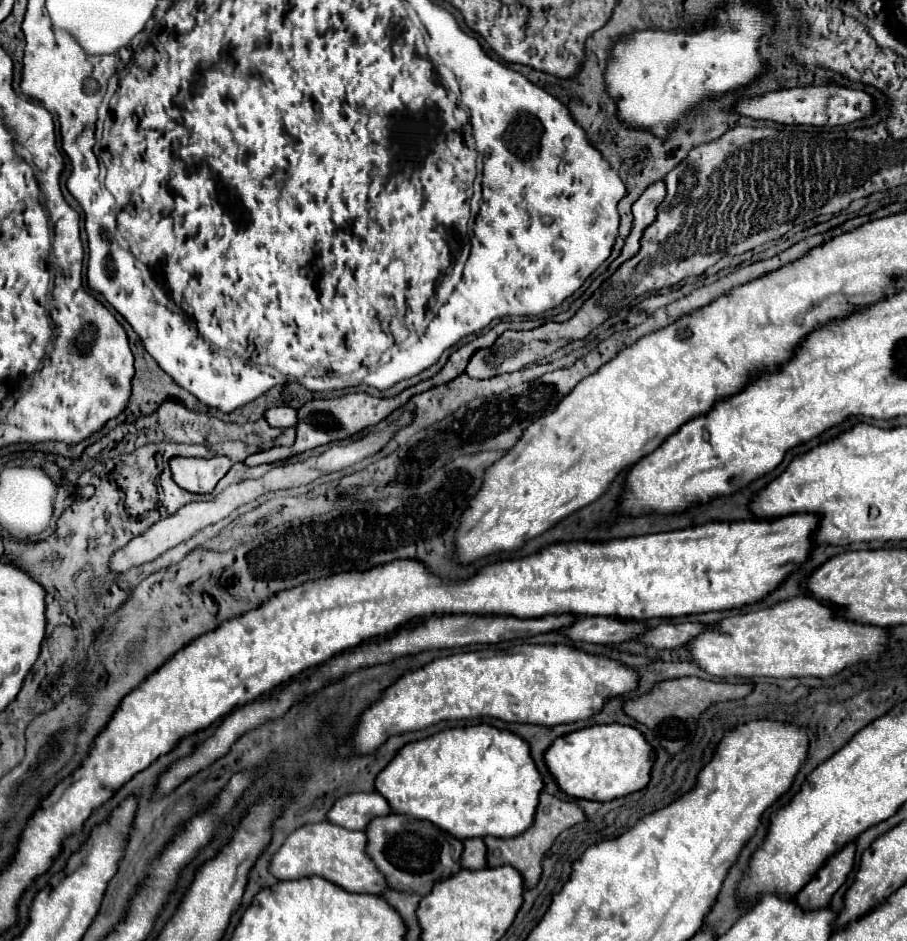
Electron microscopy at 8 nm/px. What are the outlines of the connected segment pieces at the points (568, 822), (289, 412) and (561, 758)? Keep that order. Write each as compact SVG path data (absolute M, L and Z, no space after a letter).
M543 793L539 807L537 807L537 815L535 815L535 823L521 835L511 837L511 839L499 839L499 837L485 837L487 843L487 859L489 859L489 867L497 867L497 865L513 865L515 869L521 869L521 875L525 877L525 889L533 889L539 879L541 879L541 861L543 855L551 849L553 841L559 837L561 831L573 827L575 823L585 821L585 813L579 805L571 803L571 801L561 801L549 793Z
M271 407L265 411L265 421L271 427L293 427L295 425L295 409L293 407Z
M613 723L585 727L559 737L547 749L545 761L567 795L591 801L611 801L647 787L651 781L655 751L639 729Z

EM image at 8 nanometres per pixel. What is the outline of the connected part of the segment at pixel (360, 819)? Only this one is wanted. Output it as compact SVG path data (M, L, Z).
M351 793L349 797L341 797L337 805L329 811L329 821L341 825L351 831L363 831L371 819L393 813L389 801L385 801L379 793Z

